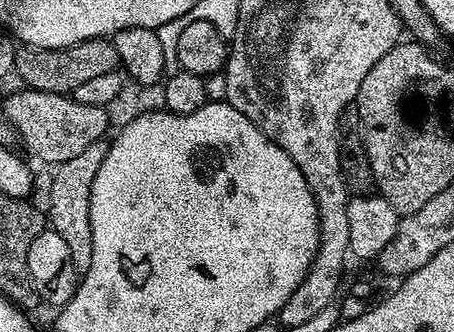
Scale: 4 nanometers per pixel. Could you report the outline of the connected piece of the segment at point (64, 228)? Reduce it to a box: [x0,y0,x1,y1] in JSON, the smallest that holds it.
[47,139,108,274]

